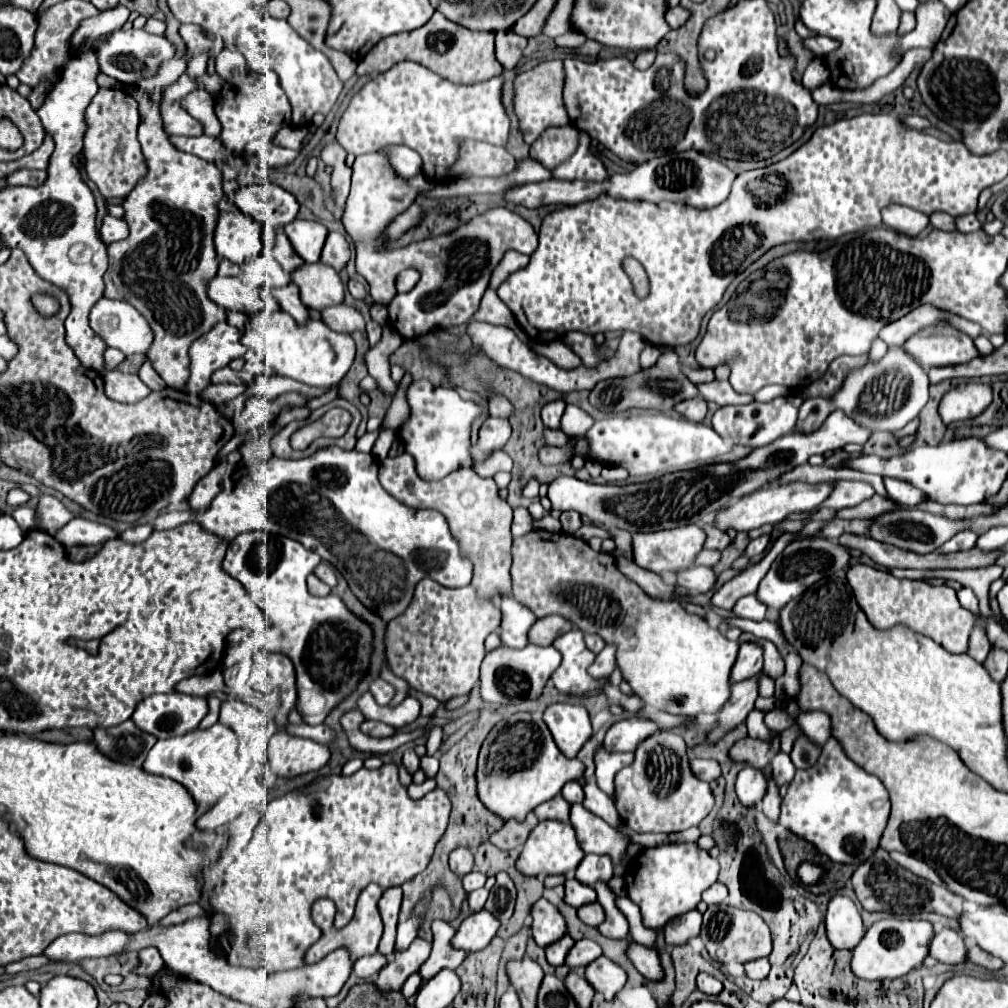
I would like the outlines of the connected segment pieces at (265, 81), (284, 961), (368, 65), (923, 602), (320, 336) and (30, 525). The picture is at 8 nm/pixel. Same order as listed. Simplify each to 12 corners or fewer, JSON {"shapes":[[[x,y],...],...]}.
{"shapes":[[[275,71],[247,73],[215,107],[233,153],[291,127]],[[399,767],[275,797],[211,903],[237,967],[305,967],[317,899],[421,873],[443,789]],[[435,13],[425,27],[385,37],[357,75],[417,61],[453,83],[503,73],[495,33]],[[869,565],[847,581],[875,629],[905,625],[967,653],[985,619],[955,589]],[[283,311],[249,319],[245,345],[263,347],[277,375],[321,389],[355,357],[351,335]],[[27,505],[13,511],[13,519],[27,533],[35,529],[35,511]]]}

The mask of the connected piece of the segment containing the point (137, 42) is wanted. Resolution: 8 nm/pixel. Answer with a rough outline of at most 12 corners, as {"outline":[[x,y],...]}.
{"outline":[[119,29],[97,49],[101,73],[121,83],[153,77],[175,45]]}

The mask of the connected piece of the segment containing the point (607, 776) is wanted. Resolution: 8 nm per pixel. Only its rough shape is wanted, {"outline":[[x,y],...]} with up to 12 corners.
{"outline":[[595,753],[597,785],[614,799],[615,773],[633,761],[633,753]]}

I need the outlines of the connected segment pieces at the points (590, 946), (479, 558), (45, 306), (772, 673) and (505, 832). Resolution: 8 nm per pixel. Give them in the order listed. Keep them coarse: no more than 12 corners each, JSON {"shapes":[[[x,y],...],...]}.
{"shapes":[[[581,939],[569,951],[569,967],[587,967],[603,955],[597,943]],[[409,453],[379,463],[401,503],[447,517],[479,595],[511,593],[513,509],[459,467],[425,481]],[[35,295],[35,307],[43,315],[57,311],[57,301],[45,295]],[[743,633],[741,641],[755,639],[765,647],[765,665],[773,679],[785,671],[781,653],[771,641]],[[509,819],[487,841],[515,849],[527,841],[539,819]]]}

